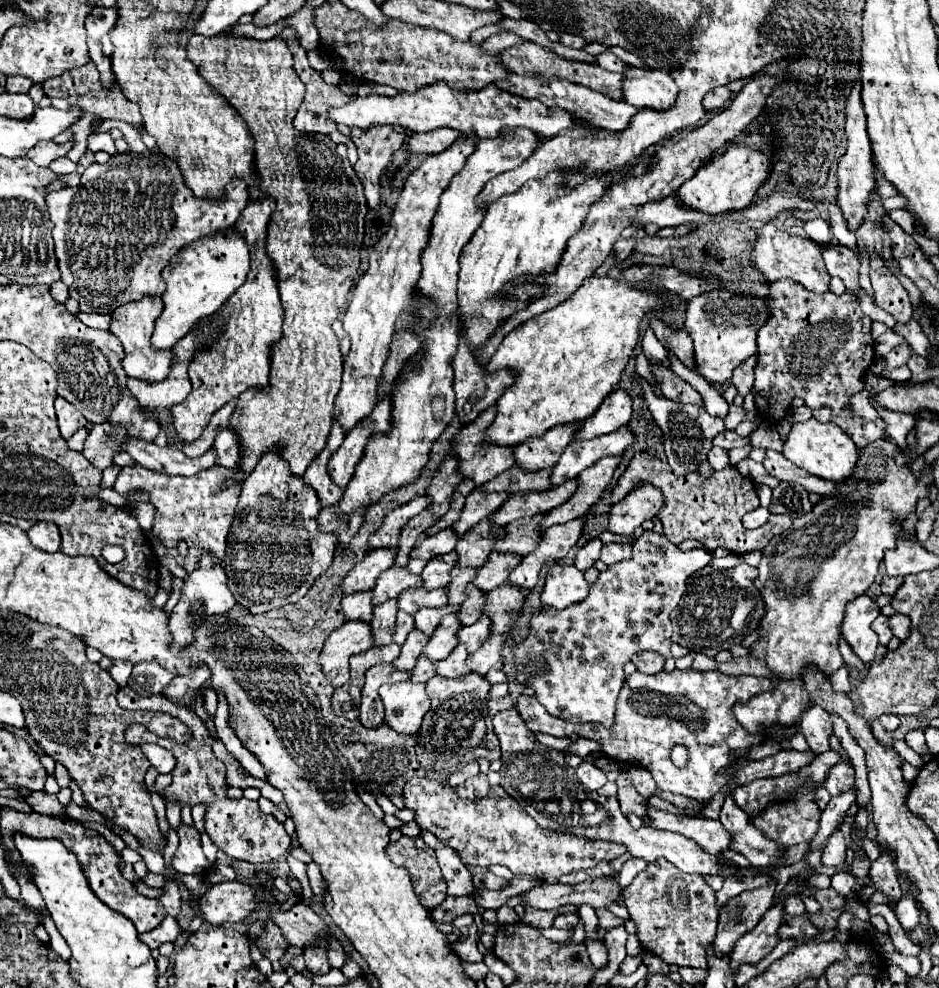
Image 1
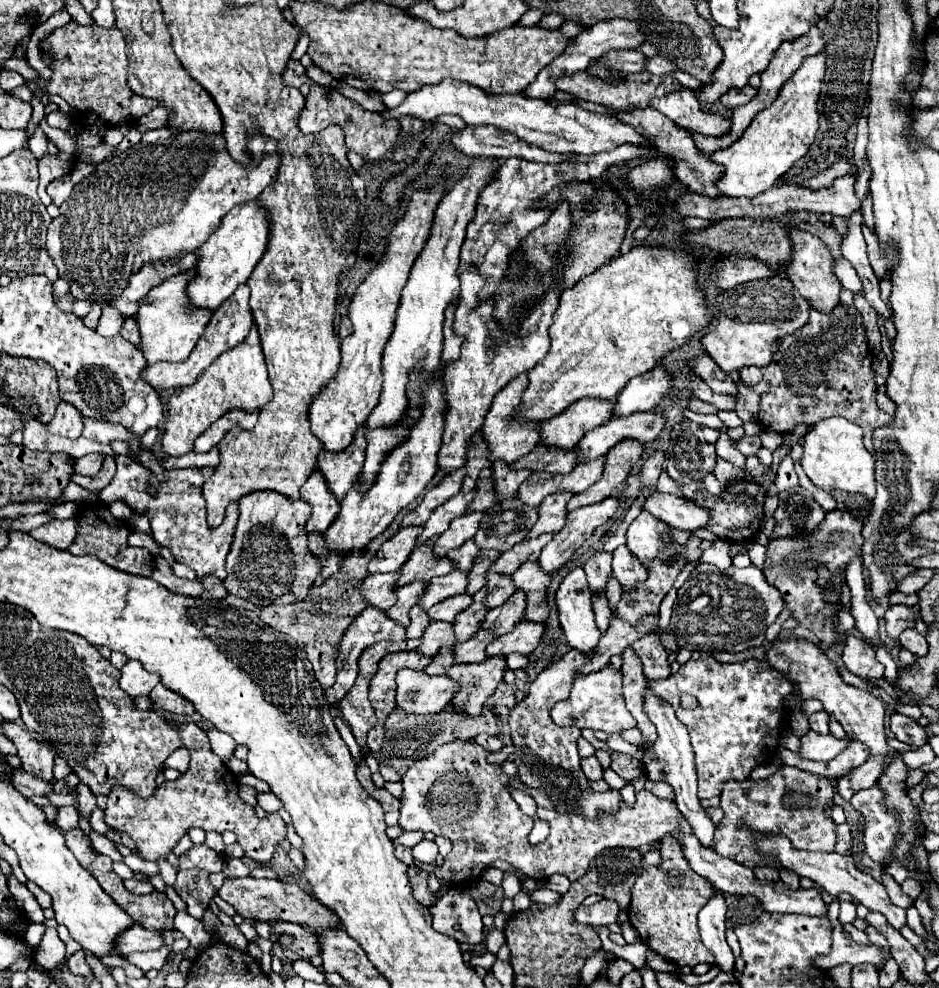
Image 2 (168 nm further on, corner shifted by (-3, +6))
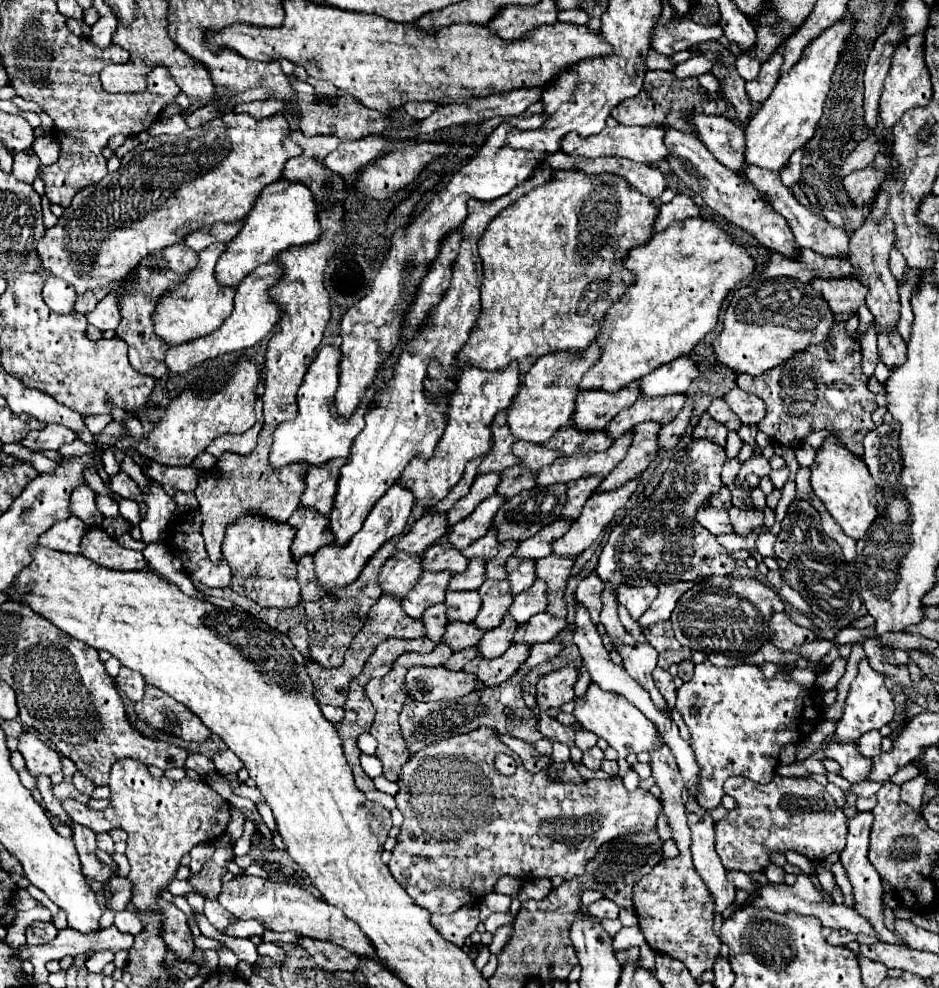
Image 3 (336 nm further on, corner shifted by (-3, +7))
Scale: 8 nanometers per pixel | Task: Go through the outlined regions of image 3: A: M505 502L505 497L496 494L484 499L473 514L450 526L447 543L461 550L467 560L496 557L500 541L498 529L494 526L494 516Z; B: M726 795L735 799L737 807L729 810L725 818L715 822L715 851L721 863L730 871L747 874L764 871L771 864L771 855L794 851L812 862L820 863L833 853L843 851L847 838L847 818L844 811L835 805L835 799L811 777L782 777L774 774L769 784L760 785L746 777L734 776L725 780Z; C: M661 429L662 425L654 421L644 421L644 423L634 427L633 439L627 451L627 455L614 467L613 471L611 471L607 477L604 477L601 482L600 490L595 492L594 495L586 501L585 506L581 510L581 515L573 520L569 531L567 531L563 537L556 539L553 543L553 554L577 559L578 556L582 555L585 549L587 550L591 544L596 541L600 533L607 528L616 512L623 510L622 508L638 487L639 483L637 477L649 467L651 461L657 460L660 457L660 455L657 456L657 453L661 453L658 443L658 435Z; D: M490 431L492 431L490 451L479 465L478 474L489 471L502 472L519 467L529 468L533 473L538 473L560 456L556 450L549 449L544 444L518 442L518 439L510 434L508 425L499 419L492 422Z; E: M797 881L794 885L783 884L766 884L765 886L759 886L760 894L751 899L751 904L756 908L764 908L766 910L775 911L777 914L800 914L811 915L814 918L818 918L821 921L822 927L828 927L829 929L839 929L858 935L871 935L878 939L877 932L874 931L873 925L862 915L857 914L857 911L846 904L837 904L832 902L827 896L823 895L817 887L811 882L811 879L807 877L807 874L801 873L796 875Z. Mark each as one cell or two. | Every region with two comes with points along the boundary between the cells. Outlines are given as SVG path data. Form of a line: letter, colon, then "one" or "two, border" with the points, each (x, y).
A: two, border (493, 526), (477, 539), (461, 550)
B: one
C: two, border (636, 478), (631, 478), (616, 488), (599, 491)
D: two, border (517, 442), (511, 446), (511, 450), (521, 461), (521, 466)
E: one

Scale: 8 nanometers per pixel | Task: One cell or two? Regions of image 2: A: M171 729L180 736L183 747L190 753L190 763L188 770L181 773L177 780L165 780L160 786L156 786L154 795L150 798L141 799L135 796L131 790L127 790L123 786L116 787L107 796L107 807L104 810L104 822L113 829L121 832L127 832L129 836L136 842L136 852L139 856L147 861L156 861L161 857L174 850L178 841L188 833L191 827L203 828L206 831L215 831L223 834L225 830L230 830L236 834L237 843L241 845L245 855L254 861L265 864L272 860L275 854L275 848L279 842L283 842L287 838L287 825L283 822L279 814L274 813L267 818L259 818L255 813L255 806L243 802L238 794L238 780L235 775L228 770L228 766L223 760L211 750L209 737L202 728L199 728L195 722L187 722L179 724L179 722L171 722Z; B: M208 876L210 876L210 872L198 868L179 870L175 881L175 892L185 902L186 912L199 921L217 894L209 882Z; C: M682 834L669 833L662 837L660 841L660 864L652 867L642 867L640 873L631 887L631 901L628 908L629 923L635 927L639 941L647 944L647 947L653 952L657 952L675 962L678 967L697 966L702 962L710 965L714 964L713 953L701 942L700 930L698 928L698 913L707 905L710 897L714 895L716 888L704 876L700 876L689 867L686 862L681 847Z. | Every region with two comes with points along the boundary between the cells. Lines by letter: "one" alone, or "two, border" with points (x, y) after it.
A: one
B: one
C: one

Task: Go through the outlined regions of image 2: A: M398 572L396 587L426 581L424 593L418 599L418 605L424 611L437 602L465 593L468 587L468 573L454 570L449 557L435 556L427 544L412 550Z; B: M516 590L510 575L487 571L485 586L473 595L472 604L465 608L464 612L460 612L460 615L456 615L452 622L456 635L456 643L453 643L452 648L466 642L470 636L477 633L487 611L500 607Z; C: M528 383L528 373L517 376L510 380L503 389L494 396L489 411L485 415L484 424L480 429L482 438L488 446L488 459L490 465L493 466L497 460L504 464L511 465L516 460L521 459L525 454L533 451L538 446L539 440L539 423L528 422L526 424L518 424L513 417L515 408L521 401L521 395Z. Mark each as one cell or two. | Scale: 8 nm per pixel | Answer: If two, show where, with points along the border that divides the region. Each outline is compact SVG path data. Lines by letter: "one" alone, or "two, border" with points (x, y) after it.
A: two, border (453, 569), (447, 574), (434, 575), (426, 582)
B: two, border (484, 586), (487, 593), (484, 596), (484, 606), (488, 609)
C: one

